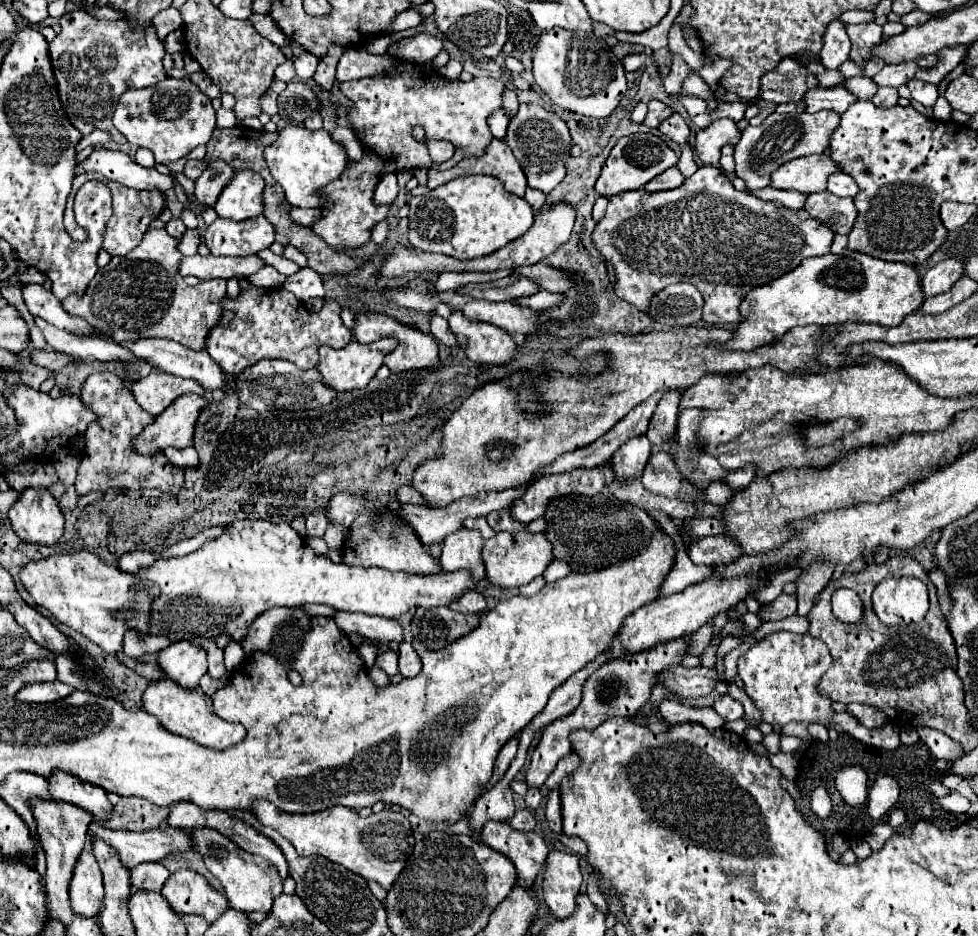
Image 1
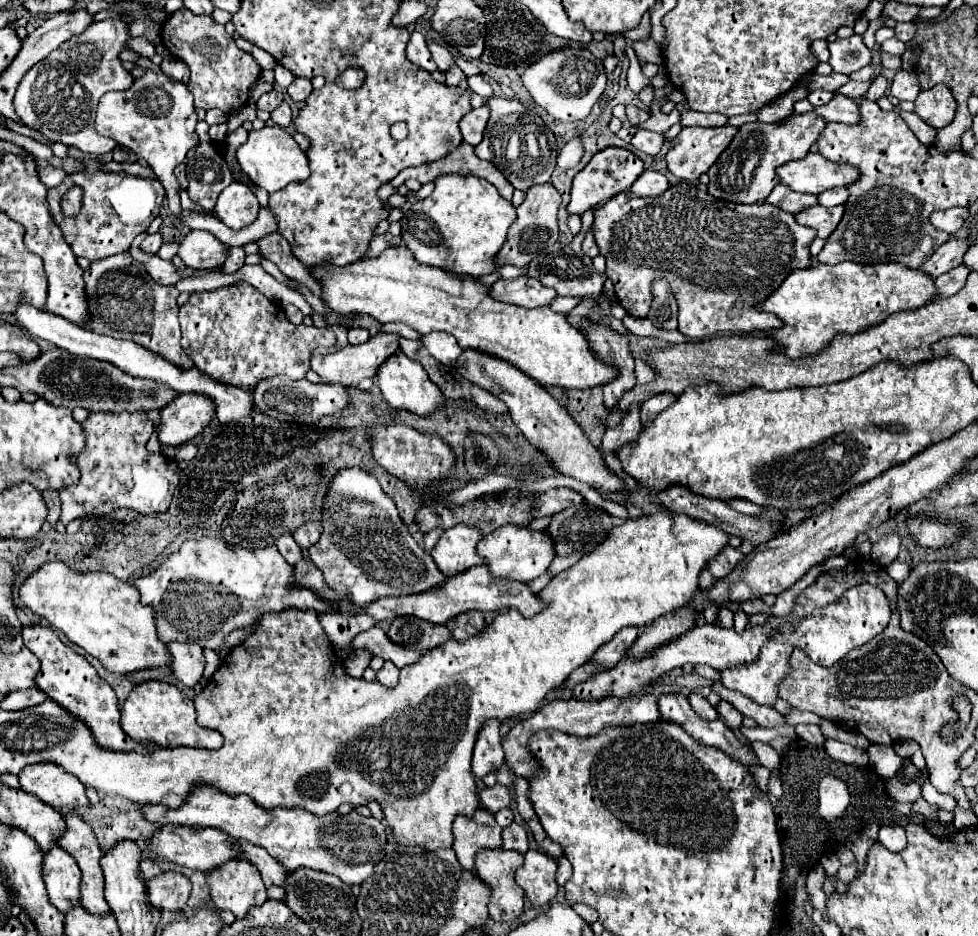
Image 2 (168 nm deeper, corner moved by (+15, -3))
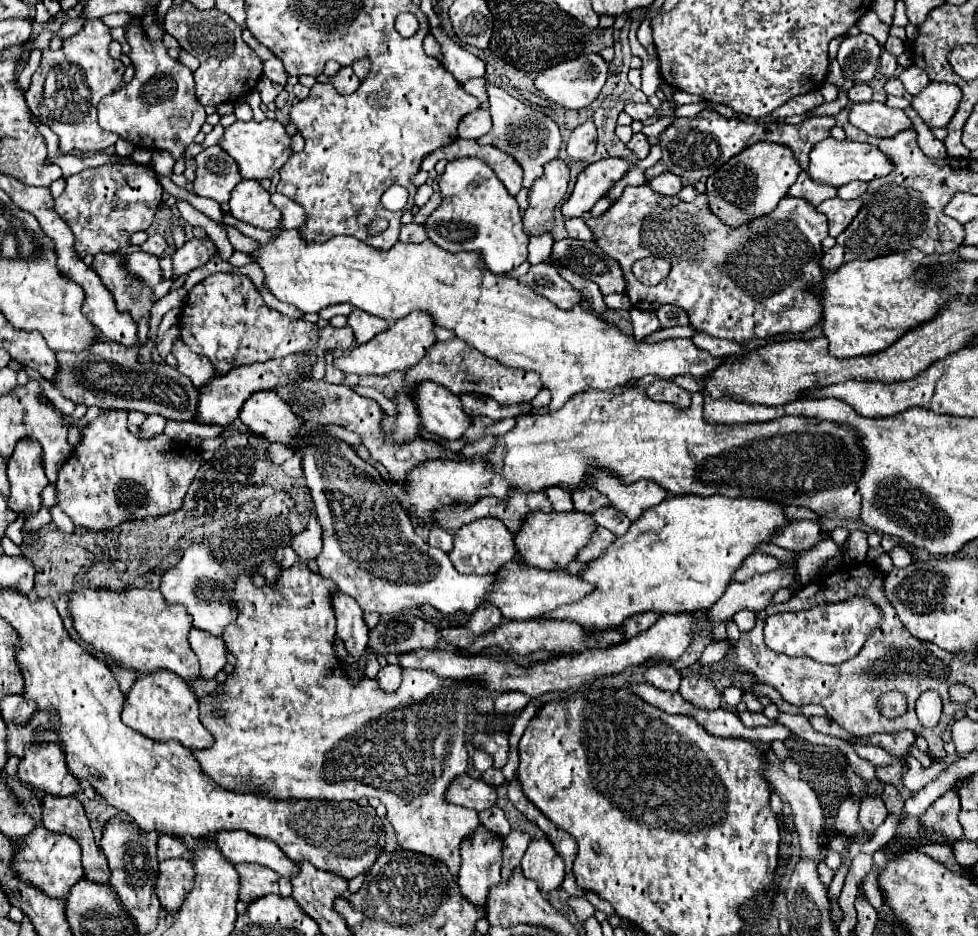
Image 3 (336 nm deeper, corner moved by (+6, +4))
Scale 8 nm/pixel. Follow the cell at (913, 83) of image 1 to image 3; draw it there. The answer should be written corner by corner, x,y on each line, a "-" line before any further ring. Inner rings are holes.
909,66
899,74
899,80
903,82
905,90
913,96
917,96
927,84
929,84
929,76
925,74
925,70
921,70
919,66

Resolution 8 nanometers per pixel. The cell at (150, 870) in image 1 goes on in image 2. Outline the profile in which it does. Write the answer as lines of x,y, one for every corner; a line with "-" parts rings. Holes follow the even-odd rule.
144,857
144,859
140,861
140,871
142,871
142,877
148,881
148,879
156,877
156,875
158,875
162,869
160,869
160,865
158,865
154,859

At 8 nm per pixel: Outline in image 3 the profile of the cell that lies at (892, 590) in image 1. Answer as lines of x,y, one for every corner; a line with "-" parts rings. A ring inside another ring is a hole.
853,596
843,602
831,602
831,604
817,604
811,610
803,612
783,612
767,618
765,624
765,636
767,646
771,650
783,652
783,654
797,654
797,656
809,656
817,662
825,664
841,664
849,658
853,658
867,638
873,634
873,630
879,626
883,614
881,608
871,602
867,596
-
807,618
813,618
813,626
807,624

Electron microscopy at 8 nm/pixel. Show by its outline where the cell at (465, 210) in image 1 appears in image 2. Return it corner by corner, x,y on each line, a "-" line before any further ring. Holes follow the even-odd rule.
440,175
430,197
410,205
402,219
402,239
416,261
458,275
484,277
496,273
496,255
506,243
506,233
516,219
516,209
500,197
498,189
474,175

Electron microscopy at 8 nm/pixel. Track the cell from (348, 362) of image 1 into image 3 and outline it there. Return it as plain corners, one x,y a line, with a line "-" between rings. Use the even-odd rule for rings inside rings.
413,312
413,314
397,320
389,330
377,334
373,340
359,344
357,348
335,358
333,366
345,374
357,374
357,376
381,376
381,374
393,372
393,370
409,370
413,364
417,364
427,354
427,350
431,348
433,342
435,342
433,320
427,314

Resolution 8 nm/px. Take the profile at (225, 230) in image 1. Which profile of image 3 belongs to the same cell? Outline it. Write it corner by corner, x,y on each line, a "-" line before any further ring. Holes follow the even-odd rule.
209,236
191,238
173,254
173,272
177,276
187,274
187,272
195,270
197,266
207,264
217,254
219,254
219,250

